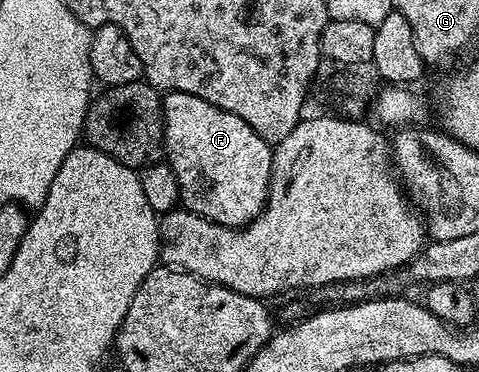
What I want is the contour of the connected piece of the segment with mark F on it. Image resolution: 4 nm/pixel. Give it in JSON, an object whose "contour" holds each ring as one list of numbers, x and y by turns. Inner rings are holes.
{"contour":[[168,91,161,99,165,121,164,157,179,180,180,205,220,226,240,228,261,215,269,198,274,147,264,142,239,116,187,92]]}

